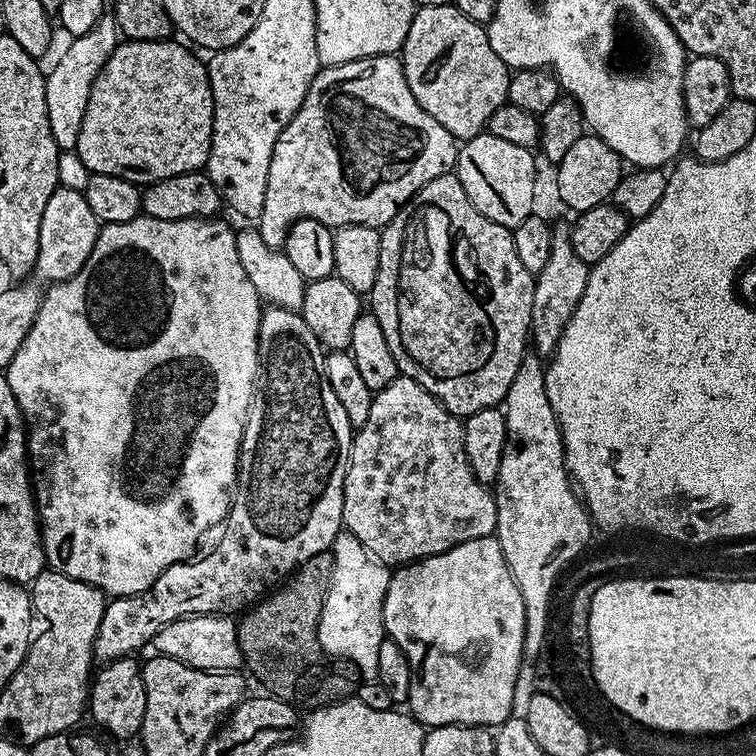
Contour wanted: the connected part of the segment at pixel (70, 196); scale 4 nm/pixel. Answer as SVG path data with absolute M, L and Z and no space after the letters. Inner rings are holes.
M64 187L56 189L55 194L46 202L46 210L42 210L42 226L38 246L40 253L36 259L35 275L47 282L68 280L82 266L86 266L86 258L90 258L90 250L94 250L94 242L98 242L98 234L102 222L90 210L90 202L86 202L83 191Z

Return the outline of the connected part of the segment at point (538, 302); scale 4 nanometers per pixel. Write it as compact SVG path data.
M553 227L550 258L546 258L546 266L542 266L542 270L534 276L536 285L534 306L530 310L530 344L535 355L541 358L551 357L552 351L558 346L558 338L562 338L562 330L566 330L566 322L570 322L582 298L582 290L586 290L588 285L589 267L589 264L582 262L582 258L578 258L578 254L574 254L569 229Z

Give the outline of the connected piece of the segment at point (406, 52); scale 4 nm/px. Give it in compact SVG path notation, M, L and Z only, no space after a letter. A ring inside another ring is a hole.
M455 3L417 7L404 39L402 63L410 94L457 141L479 136L487 129L490 114L508 103L508 65L494 54L487 27L466 18Z

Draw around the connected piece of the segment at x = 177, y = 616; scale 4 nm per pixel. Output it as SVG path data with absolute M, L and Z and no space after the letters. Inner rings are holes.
M268 306L260 314L258 354L260 355L262 383L255 393L252 407L248 410L248 417L244 420L244 437L240 440L240 463L236 474L234 491L230 496L228 515L222 521L224 533L221 534L220 541L213 546L212 552L206 553L201 560L189 558L182 564L170 566L157 578L152 588L148 588L144 592L139 592L133 596L117 596L109 599L105 606L105 614L102 615L101 625L98 626L97 638L93 642L93 657L97 661L107 662L131 657L133 654L136 654L132 652L138 651L143 644L151 645L155 641L156 634L160 629L165 628L167 624L173 624L176 620L183 620L185 616L243 613L245 609L261 599L265 593L277 587L299 564L306 562L306 558L314 558L314 554L329 551L334 538L342 530L344 522L342 518L344 479L348 469L348 456L352 452L354 429L350 418L346 418L346 410L342 406L342 402L338 402L338 394L334 394L334 390L326 378L326 370L324 369L325 349L318 342L318 338L314 338L314 330L310 330L310 326L306 326L306 322L301 318L299 311Z

